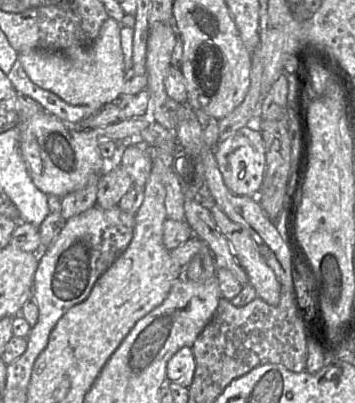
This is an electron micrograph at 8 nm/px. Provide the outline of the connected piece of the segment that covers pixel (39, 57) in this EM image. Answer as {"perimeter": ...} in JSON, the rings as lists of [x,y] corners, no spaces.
{"perimeter":[[[108,18],[98,38],[88,47],[73,48],[67,53],[33,50],[18,54],[18,59],[30,80],[50,91],[70,105],[103,106],[117,101],[124,81],[124,60],[121,49],[120,25]]]}

